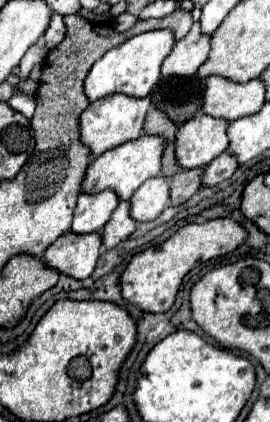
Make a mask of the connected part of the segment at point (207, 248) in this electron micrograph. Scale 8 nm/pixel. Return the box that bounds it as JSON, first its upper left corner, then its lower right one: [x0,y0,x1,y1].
[120,218,248,312]

